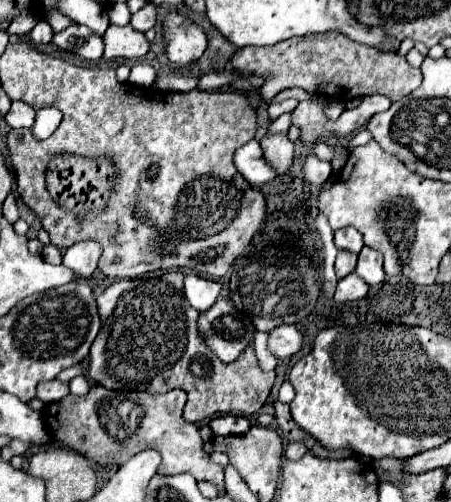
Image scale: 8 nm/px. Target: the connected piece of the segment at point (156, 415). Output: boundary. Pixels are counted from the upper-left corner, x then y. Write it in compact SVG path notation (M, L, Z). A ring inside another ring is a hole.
M92 386L86 396L64 396L58 402L58 412L48 410L48 430L56 442L74 448L88 460L110 466L124 464L144 448L156 448L162 456L160 474L172 476L188 472L196 480L208 480L224 486L224 468L210 462L196 424L184 422L182 408L186 404L184 390L170 390L164 396L150 396L148 392L116 392L102 386Z

